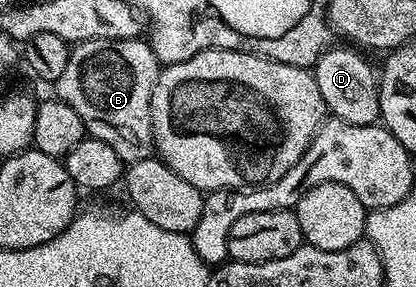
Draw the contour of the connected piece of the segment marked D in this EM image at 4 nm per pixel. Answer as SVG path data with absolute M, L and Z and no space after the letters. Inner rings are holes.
M330 47L312 66L315 83L319 83L319 95L323 95L326 110L336 120L356 125L376 125L381 121L381 90L379 77L369 66L364 52L353 47L337 49ZM357 52L357 53L356 53ZM365 56L365 57L364 57Z

